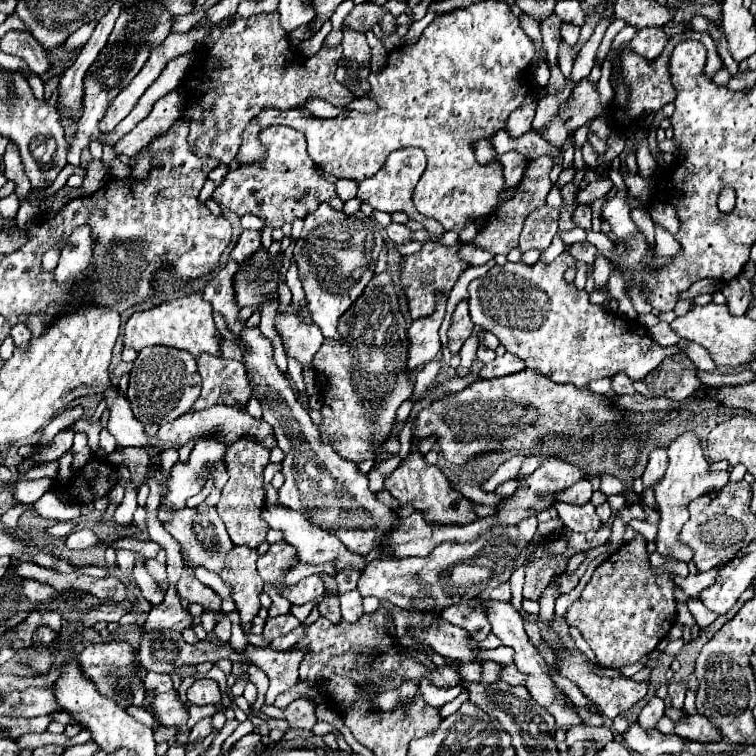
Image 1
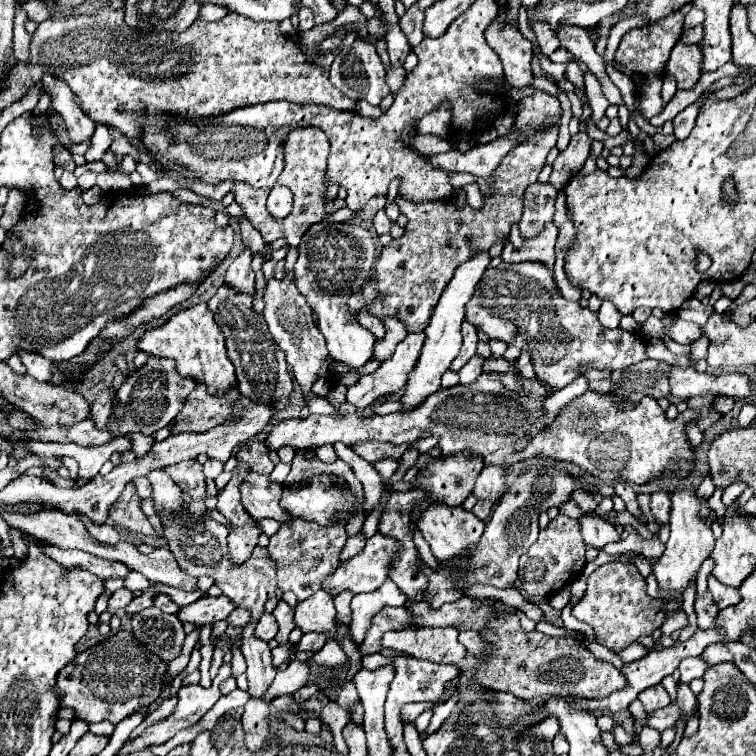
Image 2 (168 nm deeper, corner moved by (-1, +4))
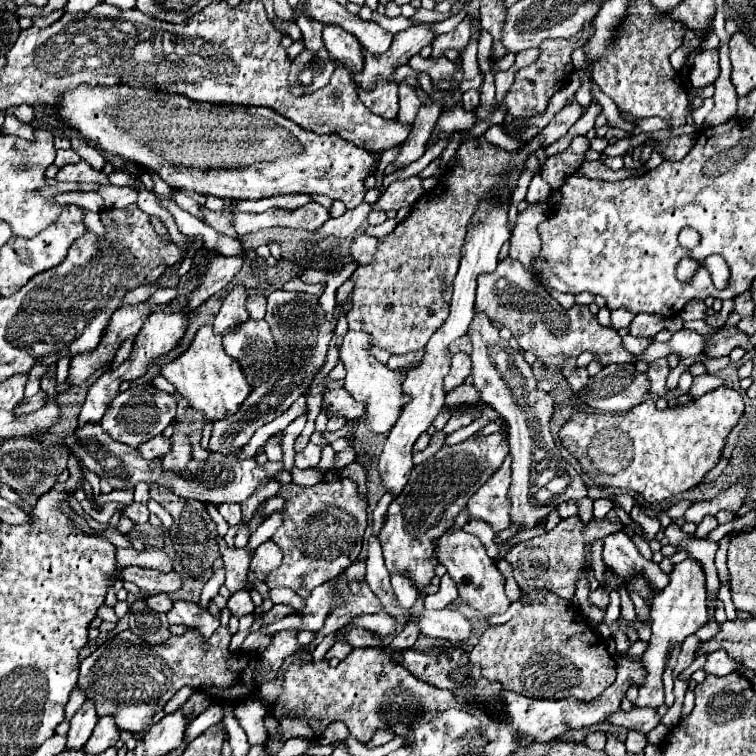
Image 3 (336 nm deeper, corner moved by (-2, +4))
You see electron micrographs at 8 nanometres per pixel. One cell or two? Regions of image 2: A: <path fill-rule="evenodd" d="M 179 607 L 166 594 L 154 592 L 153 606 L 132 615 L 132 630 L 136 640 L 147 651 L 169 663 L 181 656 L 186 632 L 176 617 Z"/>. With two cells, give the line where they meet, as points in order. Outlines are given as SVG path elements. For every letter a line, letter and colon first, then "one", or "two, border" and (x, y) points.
A: two, border (153, 604), (165, 613), (175, 615)

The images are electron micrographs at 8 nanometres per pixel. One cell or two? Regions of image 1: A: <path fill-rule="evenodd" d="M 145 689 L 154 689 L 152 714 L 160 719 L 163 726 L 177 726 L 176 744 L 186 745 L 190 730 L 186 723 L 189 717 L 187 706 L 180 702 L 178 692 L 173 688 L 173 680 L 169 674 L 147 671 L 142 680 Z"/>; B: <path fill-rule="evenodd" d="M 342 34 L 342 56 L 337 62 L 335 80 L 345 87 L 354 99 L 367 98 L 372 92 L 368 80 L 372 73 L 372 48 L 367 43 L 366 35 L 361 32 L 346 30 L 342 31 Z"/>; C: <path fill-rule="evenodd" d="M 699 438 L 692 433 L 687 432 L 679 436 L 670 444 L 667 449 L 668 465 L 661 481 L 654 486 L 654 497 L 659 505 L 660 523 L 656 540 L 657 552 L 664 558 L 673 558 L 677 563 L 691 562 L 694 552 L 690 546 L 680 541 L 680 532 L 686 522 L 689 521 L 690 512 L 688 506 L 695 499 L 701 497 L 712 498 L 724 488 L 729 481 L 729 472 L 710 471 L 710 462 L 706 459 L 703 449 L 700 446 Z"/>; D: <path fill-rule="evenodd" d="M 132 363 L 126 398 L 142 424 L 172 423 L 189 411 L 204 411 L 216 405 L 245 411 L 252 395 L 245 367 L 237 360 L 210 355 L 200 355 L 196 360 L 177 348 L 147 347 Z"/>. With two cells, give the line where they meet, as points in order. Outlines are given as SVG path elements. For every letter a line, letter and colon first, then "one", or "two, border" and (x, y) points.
A: one
B: one
C: one
D: two, border (197, 360), (195, 362), (201, 386), (198, 395), (189, 408), (190, 410)

